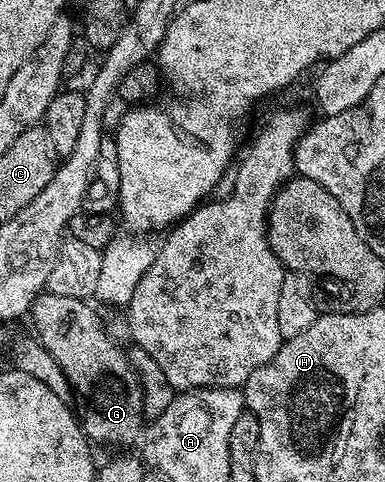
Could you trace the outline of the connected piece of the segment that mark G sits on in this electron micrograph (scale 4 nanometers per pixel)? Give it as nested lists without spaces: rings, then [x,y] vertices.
[[[43,292],[37,295],[30,310],[30,318],[36,324],[35,336],[40,344],[44,345],[50,355],[62,367],[66,379],[72,384],[77,394],[81,393],[84,398],[80,401],[78,417],[82,422],[84,436],[93,446],[99,445],[128,445],[132,440],[141,436],[146,425],[143,413],[142,383],[136,370],[128,361],[128,354],[114,338],[108,334],[106,326],[100,322],[100,317],[91,309],[85,299],[74,299],[70,295],[56,295]]]

